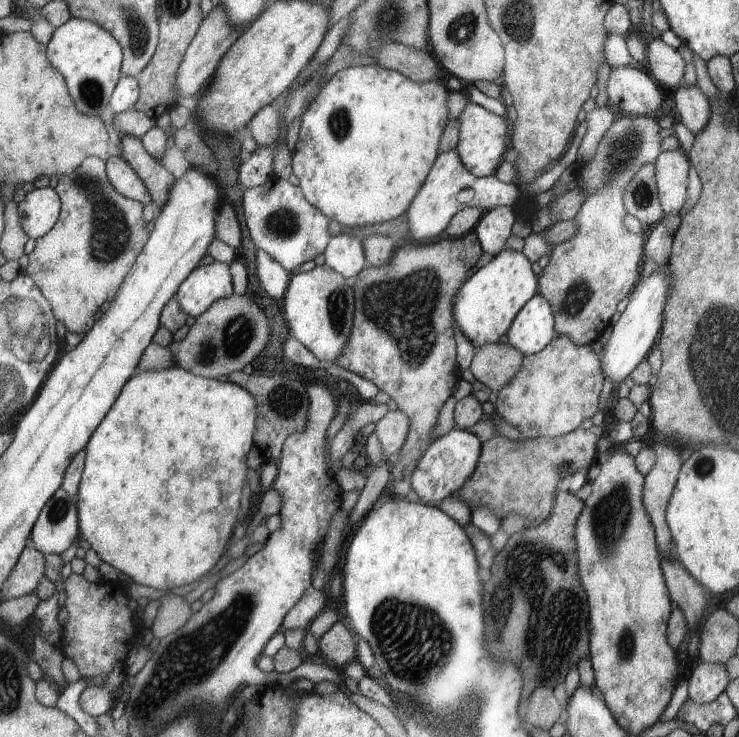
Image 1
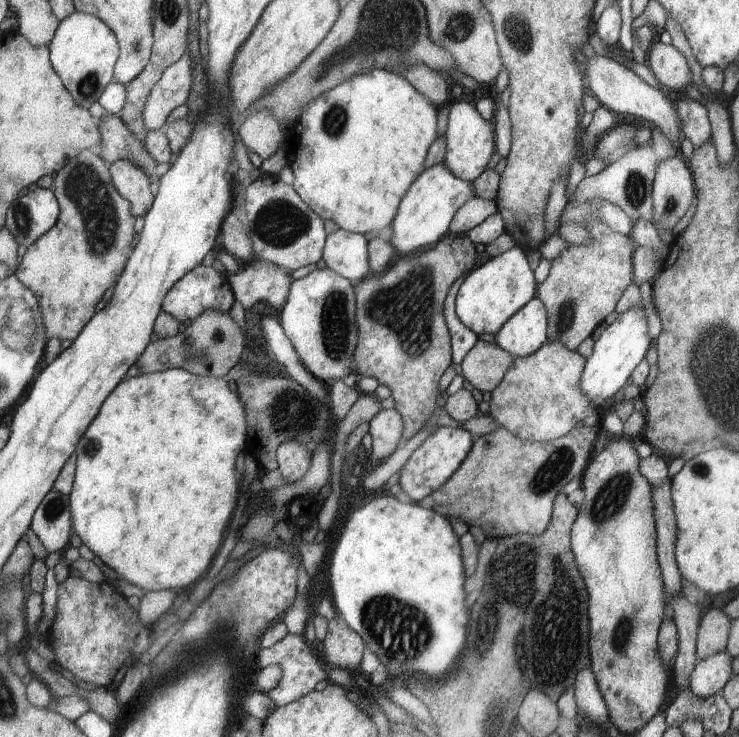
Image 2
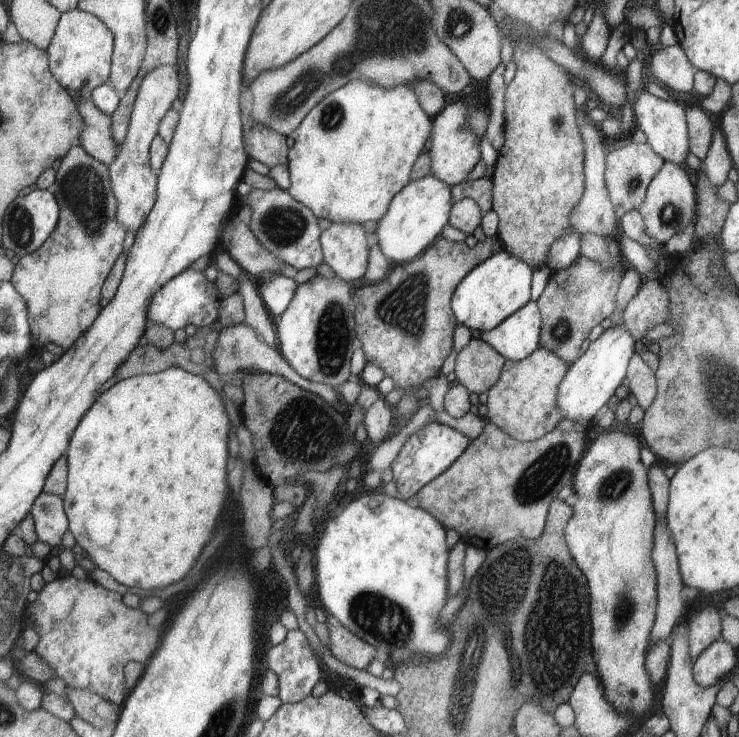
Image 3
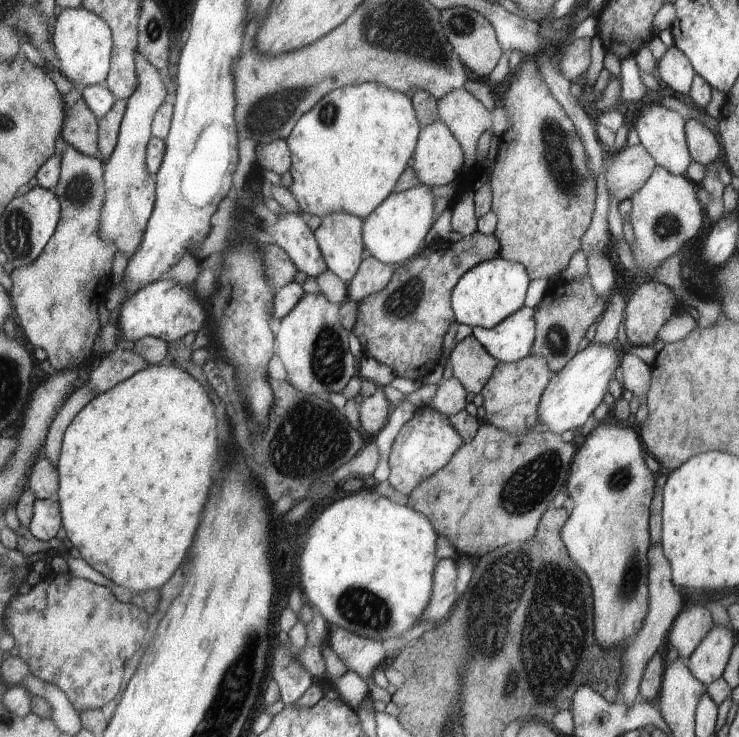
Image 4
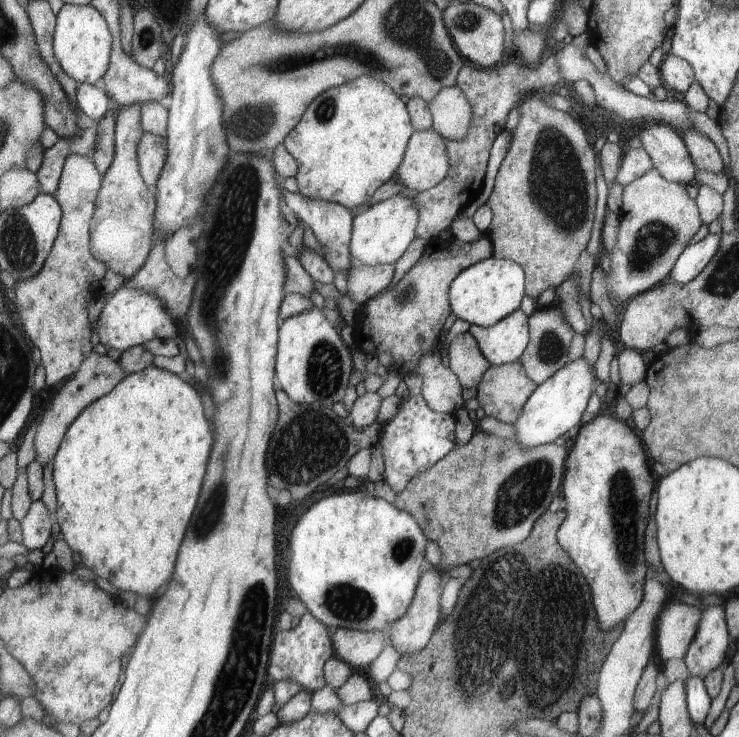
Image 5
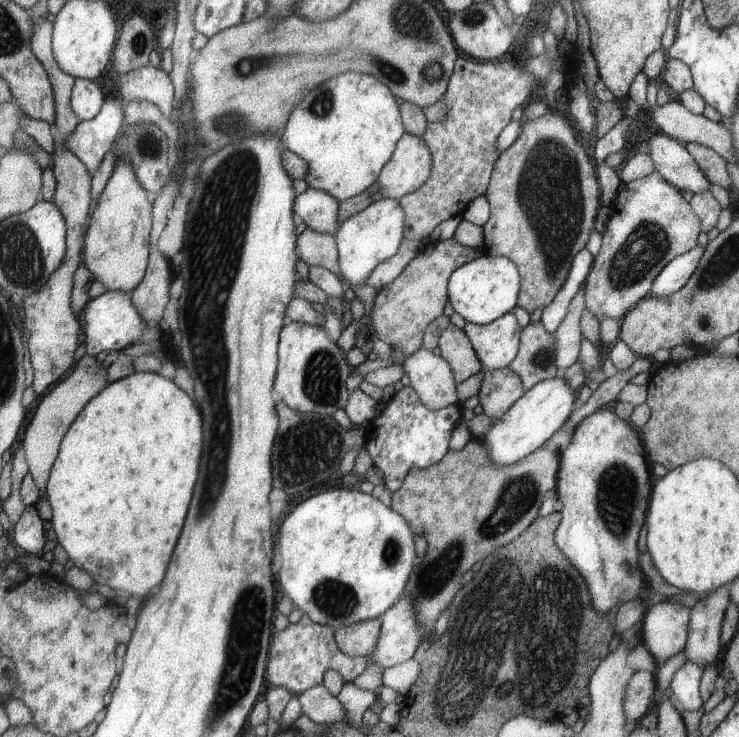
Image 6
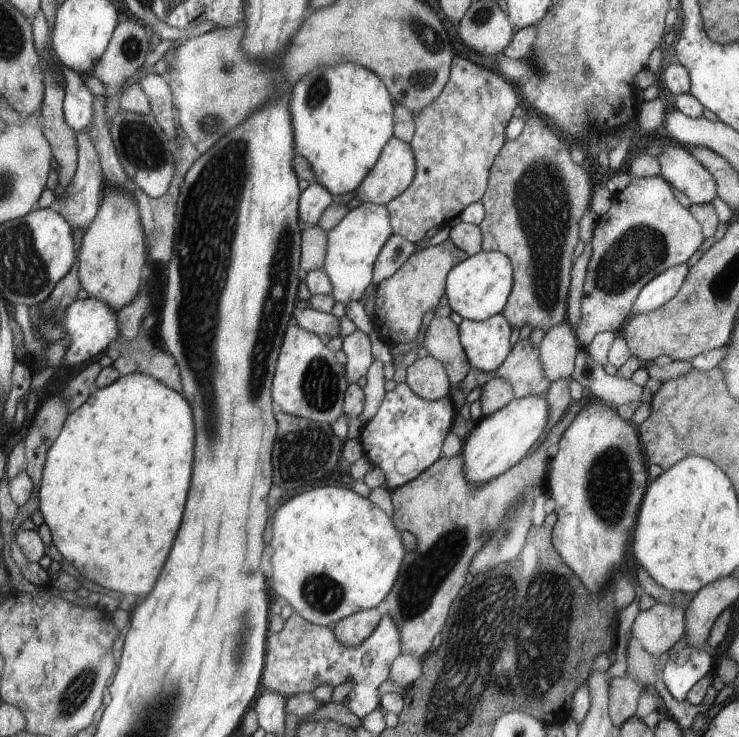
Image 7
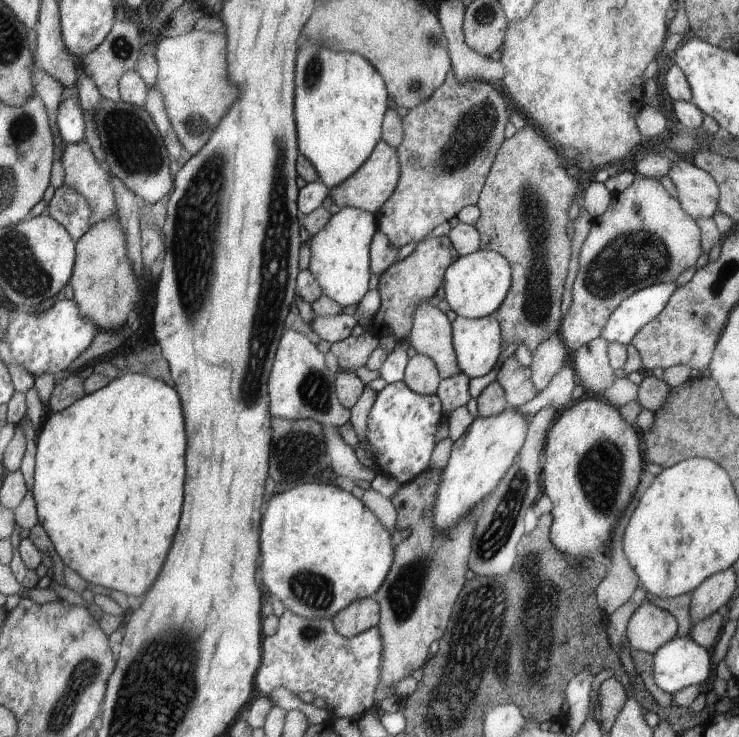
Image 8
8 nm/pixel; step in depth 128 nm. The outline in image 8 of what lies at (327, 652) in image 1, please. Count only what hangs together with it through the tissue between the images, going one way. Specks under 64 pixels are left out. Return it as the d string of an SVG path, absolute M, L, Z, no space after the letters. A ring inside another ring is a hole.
M372 597L353 600L347 608L330 618L334 628L341 636L351 638L379 622L378 601Z

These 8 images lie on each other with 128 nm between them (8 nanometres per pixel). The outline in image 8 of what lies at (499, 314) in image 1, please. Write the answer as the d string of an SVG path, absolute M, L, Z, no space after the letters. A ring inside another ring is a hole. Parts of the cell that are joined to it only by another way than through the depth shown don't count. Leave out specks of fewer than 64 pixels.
M489 249L461 255L446 268L443 279L444 298L457 317L483 318L494 313L510 290L510 263L506 257Z

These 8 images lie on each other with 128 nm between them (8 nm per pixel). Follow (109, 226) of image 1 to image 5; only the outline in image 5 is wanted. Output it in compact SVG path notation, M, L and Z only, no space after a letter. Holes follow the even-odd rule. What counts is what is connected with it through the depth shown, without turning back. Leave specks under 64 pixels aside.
M69 155L65 158L58 185L52 196L61 205L62 218L59 224L58 236L47 254L43 267L33 278L16 280L13 283L15 294L15 314L17 324L23 326L23 332L31 340L31 345L36 346L40 354L40 365L45 372L45 386L53 386L73 374L79 364L91 352L89 340L91 328L87 318L87 304L99 296L100 281L103 279L107 266L97 262L90 252L90 219L94 216L94 204L97 202L98 188L101 186L100 175L93 170L92 161L85 156Z

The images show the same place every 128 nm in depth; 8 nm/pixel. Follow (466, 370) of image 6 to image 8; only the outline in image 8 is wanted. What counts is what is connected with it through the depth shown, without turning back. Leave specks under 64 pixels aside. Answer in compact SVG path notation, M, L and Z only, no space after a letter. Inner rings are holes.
M423 302L423 304L415 306L414 319L411 320L411 330L407 334L405 341L415 352L428 356L434 361L440 378L446 379L461 373L458 361L455 360L454 345L451 344L451 326L449 326L449 320L445 318L443 312L437 310L436 303Z

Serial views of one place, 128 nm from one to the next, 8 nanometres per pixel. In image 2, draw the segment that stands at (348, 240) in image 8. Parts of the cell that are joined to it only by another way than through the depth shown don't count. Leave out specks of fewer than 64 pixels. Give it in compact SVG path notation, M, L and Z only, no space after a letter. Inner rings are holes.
M437 162L425 168L415 182L407 188L406 195L399 202L398 211L391 220L391 238L388 242L393 246L395 255L405 255L423 250L437 243L448 234L450 220L462 204L475 197L471 192L471 181L459 180L453 176L443 162Z

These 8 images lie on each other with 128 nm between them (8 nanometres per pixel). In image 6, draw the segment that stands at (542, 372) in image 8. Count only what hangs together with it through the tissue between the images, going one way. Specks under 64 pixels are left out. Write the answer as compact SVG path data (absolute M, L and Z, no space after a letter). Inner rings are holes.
M582 285L569 302L565 318L559 322L559 326L552 332L553 340L555 340L553 342L555 344L553 364L555 364L559 373L571 366L579 356L579 342L583 337L579 328L579 318L581 318L581 312L586 309L584 294L585 290Z

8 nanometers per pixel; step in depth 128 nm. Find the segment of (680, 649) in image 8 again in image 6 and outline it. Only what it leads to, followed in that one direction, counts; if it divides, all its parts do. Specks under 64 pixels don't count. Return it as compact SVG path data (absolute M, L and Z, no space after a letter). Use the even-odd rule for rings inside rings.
M686 660L673 674L673 678L669 682L669 689L675 695L681 710L691 712L702 706L703 700L699 696L699 681L703 669L703 666Z

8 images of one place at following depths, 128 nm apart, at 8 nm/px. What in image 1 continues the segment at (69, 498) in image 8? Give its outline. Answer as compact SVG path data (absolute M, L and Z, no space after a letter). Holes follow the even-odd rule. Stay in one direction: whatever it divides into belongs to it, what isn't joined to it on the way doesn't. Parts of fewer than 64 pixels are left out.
M181 367L166 368L156 371L141 371L129 380L119 393L118 399L107 411L105 418L95 428L86 446L83 472L79 480L77 498L78 525L81 538L89 543L97 556L113 566L117 572L123 572L131 578L131 582L149 586L153 590L166 592L173 588L181 588L185 584L195 582L201 578L221 556L225 542L233 530L233 524L237 520L237 508L239 508L239 492L241 482L245 474L245 456L249 448L254 446L254 430L257 422L257 408L254 397L247 390L235 383L221 382L219 379L197 378L191 372Z

